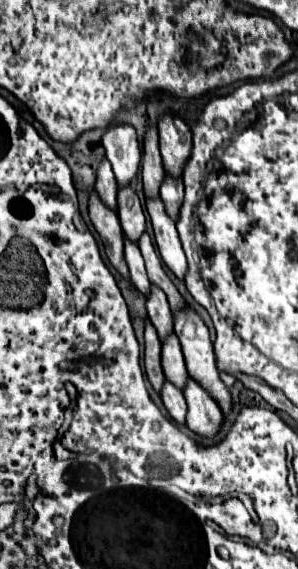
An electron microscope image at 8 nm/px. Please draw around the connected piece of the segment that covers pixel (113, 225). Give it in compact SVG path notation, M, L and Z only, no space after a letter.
M95 190L89 194L89 218L103 240L105 254L107 254L109 262L125 278L129 278L127 264L123 260L123 232L121 232L121 224L117 222L117 212L111 210L107 204L103 204Z

